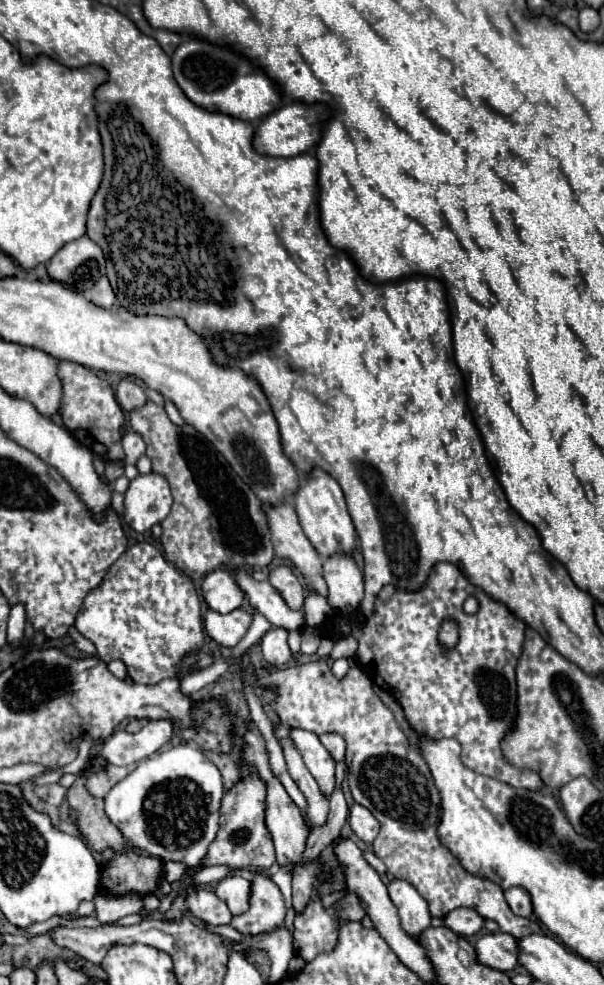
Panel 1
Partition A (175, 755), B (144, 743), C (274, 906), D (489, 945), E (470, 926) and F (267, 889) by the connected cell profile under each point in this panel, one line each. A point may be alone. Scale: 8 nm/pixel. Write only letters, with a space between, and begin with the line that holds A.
A
B
C F
D
E

